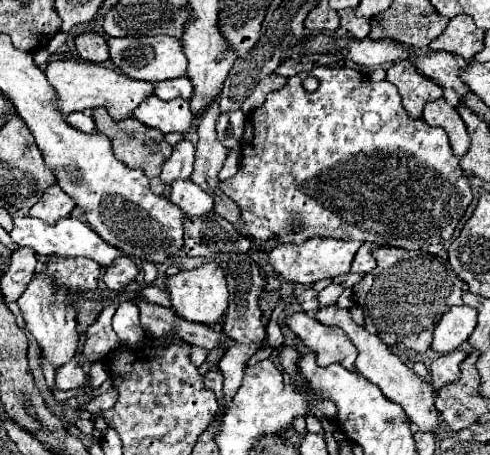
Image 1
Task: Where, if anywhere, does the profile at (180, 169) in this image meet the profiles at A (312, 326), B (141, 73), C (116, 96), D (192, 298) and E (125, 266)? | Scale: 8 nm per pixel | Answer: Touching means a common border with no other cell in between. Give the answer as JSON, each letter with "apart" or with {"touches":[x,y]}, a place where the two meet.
{"A":"apart","B":"apart","C":"apart","D":"apart","E":"apart"}

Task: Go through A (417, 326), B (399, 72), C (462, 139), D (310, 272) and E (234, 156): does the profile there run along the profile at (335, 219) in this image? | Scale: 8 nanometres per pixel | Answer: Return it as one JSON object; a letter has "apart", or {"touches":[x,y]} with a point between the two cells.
{"A":{"touches":[403,248]},"B":{"touches":[400,100]},"C":{"touches":[445,132]},"D":{"touches":[321,236]},"E":{"touches":[239,166]}}

